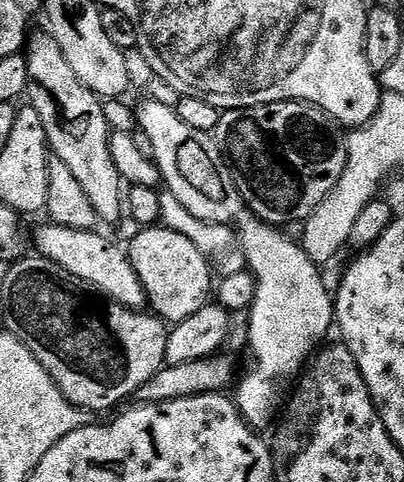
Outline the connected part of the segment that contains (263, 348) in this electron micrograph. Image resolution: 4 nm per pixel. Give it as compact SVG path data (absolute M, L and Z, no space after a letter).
M144 98L138 104L136 123L153 143L152 159L160 168L163 187L172 192L174 198L194 214L194 218L234 226L238 233L243 259L244 256L248 259L247 267L254 273L257 287L256 297L246 316L248 348L252 351L253 364L245 376L243 373L239 377L234 399L246 423L254 429L264 430L268 423L271 425L277 419L289 395L290 385L325 343L324 335L331 328L333 331L333 293L324 285L321 269L293 237L279 227L265 224L248 211L232 180L228 163L209 133L186 126L175 108L162 106L162 102L151 98Z

